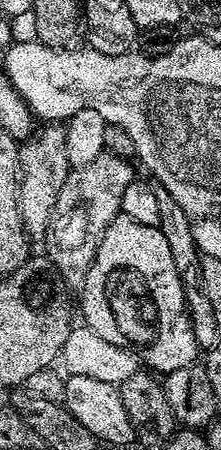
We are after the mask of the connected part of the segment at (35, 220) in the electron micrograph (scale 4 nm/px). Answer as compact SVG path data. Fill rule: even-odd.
M45 125L28 141L22 142L17 149L17 204L21 220L25 226L25 234L30 237L44 237L49 232L51 213L55 209L55 201L59 201L59 189L63 189L63 181L67 181L70 165L65 148L65 129L61 125Z

